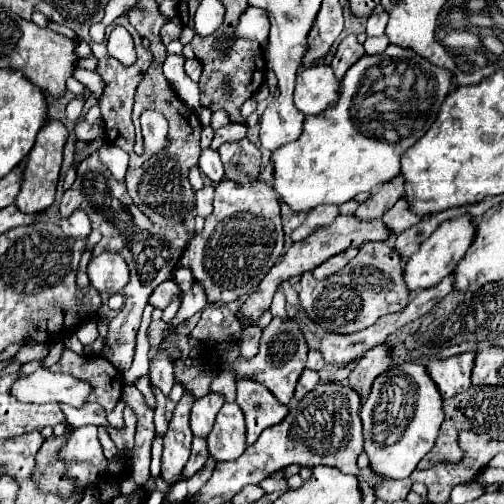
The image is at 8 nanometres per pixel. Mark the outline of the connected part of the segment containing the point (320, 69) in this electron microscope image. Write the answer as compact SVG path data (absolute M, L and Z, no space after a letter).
M326 64L310 66L300 70L296 78L294 104L302 110L302 114L320 114L338 98L340 82L336 82L332 68Z

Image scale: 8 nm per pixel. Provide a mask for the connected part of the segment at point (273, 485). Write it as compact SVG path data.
M271 476L264 479L259 485L265 493L272 493L288 488L287 480L276 480Z

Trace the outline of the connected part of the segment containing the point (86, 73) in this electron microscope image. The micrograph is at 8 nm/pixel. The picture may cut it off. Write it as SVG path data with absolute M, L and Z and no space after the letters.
M76 70L76 74L74 74L74 78L76 80L80 80L80 82L84 82L84 84L88 84L88 90L100 100L102 96L104 96L104 80L102 80L102 76L98 74L98 72L90 72L90 70Z

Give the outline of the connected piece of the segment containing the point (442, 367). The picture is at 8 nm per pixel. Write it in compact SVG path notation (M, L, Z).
M462 352L458 356L450 356L444 360L430 360L426 364L432 380L436 382L442 398L450 398L452 394L460 394L472 386L470 376L474 368L476 352Z

